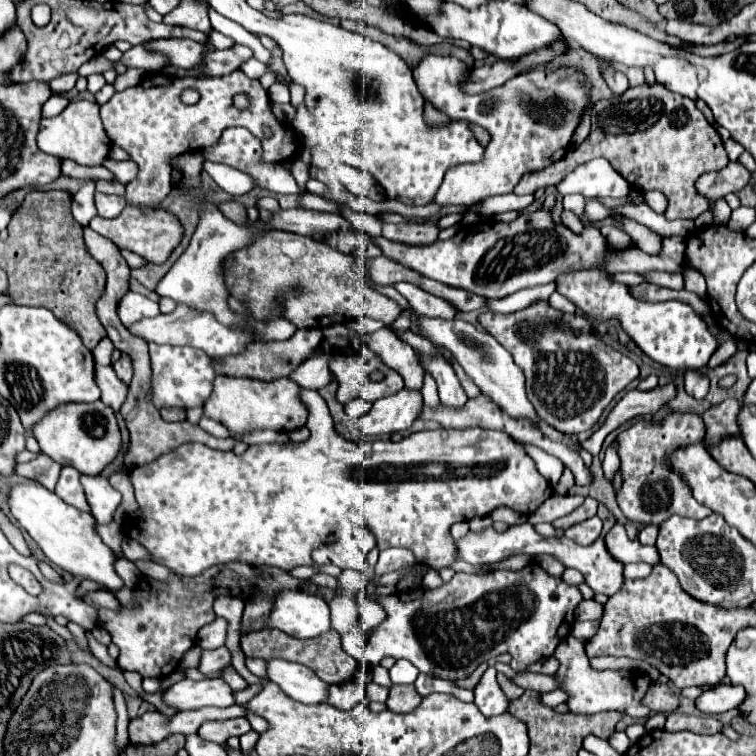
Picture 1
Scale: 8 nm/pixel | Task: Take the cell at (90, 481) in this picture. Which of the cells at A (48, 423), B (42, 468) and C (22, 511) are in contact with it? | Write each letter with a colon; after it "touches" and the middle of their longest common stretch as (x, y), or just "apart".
A: touches (91, 474)
B: apart
C: touches (93, 516)

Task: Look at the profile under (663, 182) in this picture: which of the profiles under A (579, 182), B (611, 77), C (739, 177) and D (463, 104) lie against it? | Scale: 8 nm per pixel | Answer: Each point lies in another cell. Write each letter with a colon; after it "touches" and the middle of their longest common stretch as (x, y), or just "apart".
A: touches (607, 161)
B: touches (622, 93)
C: touches (708, 173)
D: touches (539, 169)

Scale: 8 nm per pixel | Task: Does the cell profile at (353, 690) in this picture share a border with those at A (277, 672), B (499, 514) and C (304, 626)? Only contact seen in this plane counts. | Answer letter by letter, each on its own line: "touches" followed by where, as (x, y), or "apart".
A: touches (326, 693)
B: apart
C: apart

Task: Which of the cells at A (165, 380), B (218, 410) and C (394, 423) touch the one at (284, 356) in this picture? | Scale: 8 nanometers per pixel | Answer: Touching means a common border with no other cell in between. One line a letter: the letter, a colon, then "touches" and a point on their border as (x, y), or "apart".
A: touches (212, 367)
B: touches (251, 378)
C: apart

